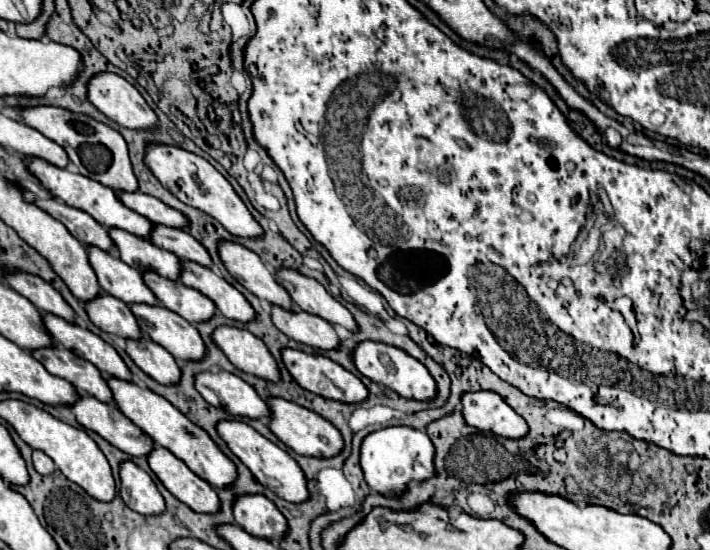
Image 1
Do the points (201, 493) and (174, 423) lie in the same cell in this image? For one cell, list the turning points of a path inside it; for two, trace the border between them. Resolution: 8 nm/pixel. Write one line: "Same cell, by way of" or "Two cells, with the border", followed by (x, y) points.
Two cells, with the border (154, 445), (167, 448), (179, 460), (183, 460), (197, 476), (206, 480), (216, 489)

